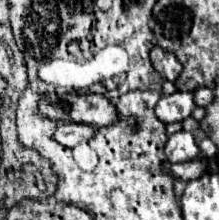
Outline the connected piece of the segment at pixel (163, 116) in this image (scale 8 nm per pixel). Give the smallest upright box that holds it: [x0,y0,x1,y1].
[156,91,194,123]

